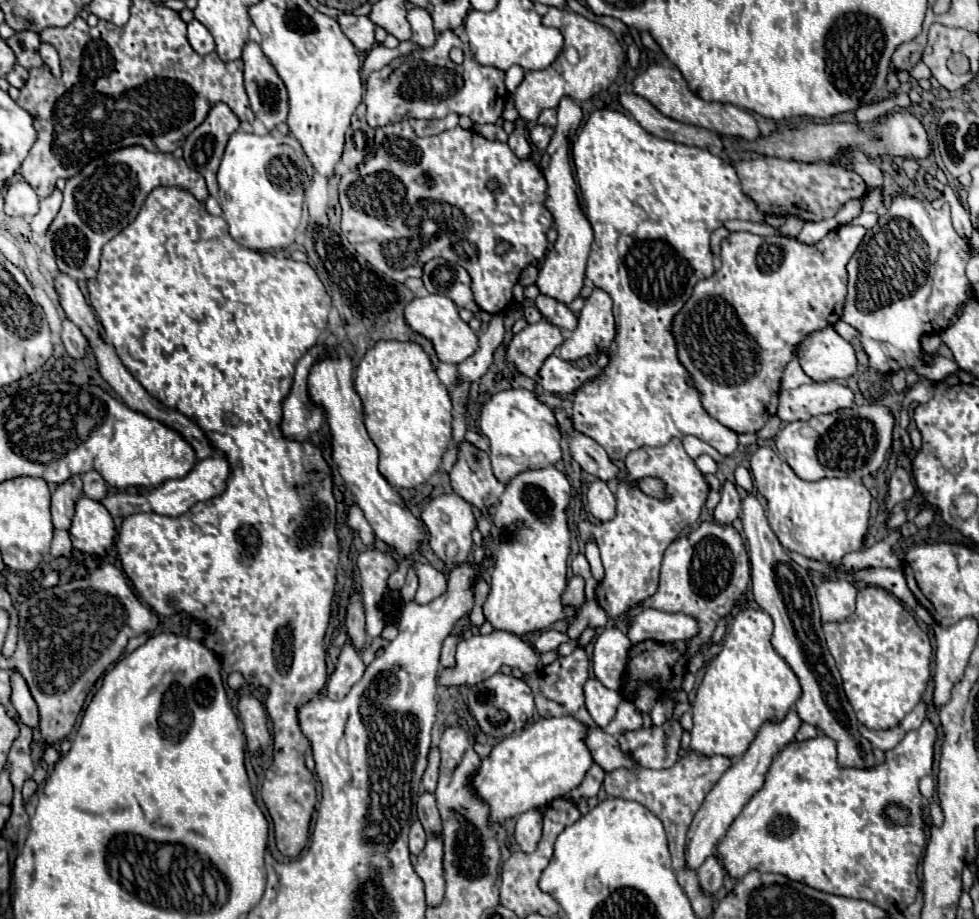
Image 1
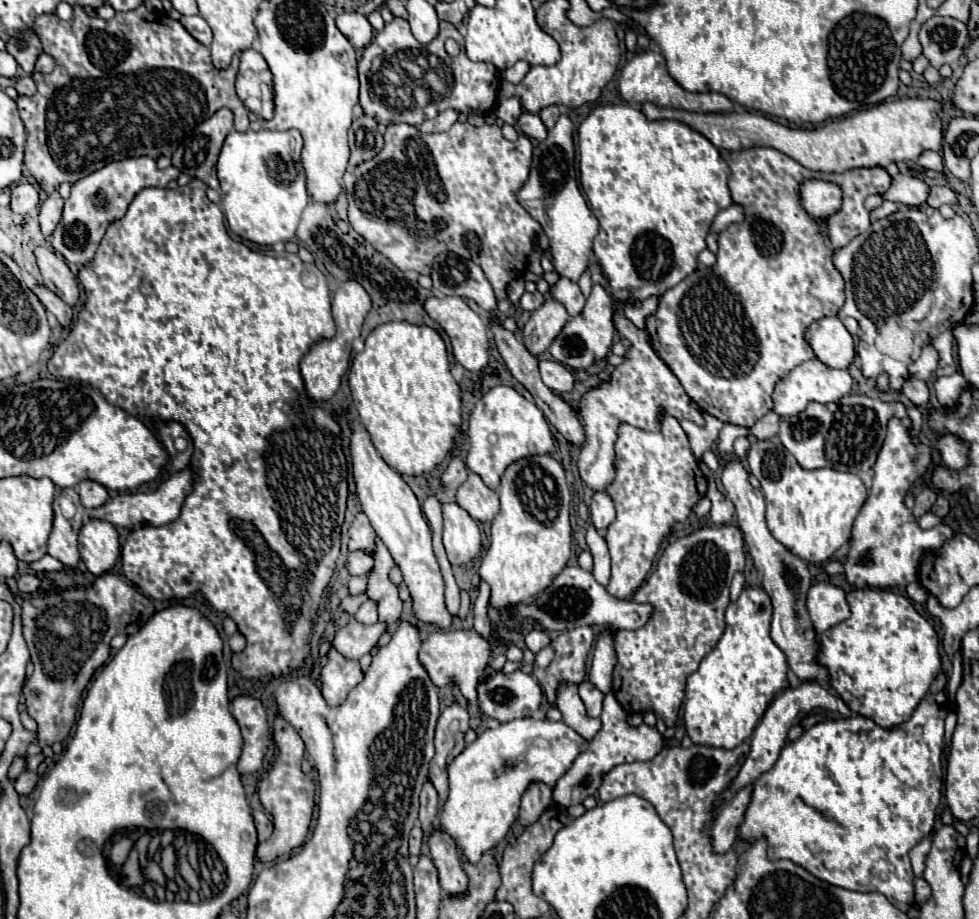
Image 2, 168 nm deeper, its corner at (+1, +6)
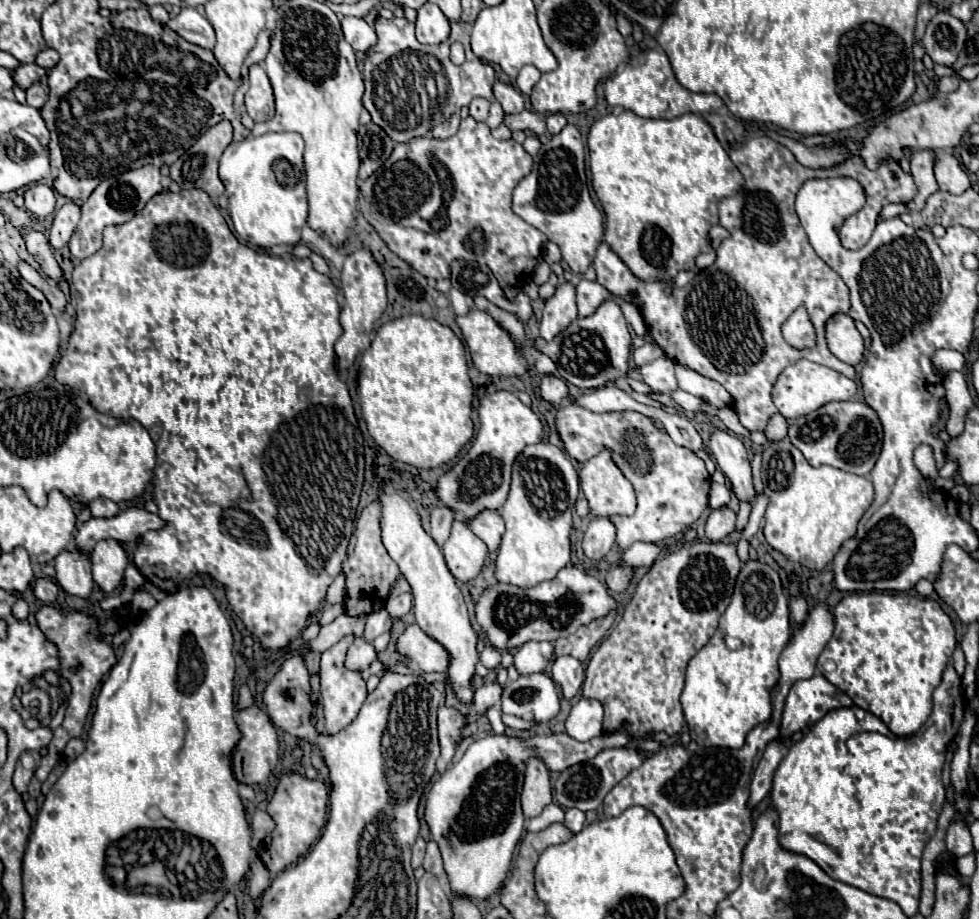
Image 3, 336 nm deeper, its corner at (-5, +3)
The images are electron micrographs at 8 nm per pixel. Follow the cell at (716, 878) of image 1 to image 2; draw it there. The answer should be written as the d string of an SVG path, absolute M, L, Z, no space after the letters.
M751 784L737 790L737 794L721 806L717 820L715 820L715 826L713 826L713 832L711 832L713 846L717 852L727 852L735 844L739 826L745 818L745 810L747 810L749 800L751 800L751 790L753 790Z

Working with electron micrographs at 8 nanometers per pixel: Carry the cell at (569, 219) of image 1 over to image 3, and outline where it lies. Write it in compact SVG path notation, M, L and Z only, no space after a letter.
M573 125L541 145L529 177L523 177L513 191L513 211L559 245L563 261L577 275L583 275L595 259L603 237L603 215L593 205L585 179L583 137Z

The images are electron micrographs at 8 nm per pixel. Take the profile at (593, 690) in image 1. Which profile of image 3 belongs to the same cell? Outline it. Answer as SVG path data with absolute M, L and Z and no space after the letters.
M581 697L573 705L565 721L565 731L577 741L589 741L601 735L603 733L603 705L599 701L589 701Z

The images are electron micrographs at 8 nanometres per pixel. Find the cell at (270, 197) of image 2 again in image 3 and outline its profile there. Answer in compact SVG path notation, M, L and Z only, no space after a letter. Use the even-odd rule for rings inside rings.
M265 133L265 135L261 135L261 137L247 137L247 139L243 139L243 141L233 141L233 143L225 149L225 153L221 155L219 179L221 179L223 185L225 185L225 195L227 195L227 199L229 199L229 215L231 215L231 219L233 219L235 231L237 231L237 235L239 235L243 241L247 241L247 243L251 243L251 245L259 245L259 247L263 247L263 249L271 249L273 245L291 245L291 247L293 247L293 245L302 242L308 245L311 250L320 251L318 253L323 255L321 252L321 249L323 248L319 248L321 246L315 246L317 245L315 244L315 241L317 241L316 239L320 239L318 237L324 236L320 232L311 229L307 223L307 193L305 193L303 149L305 149L305 143L303 143L303 137L301 137L299 133ZM305 227L309 227L311 237L305 237Z

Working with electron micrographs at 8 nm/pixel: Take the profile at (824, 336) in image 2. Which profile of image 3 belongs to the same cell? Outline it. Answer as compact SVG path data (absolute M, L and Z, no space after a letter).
M837 313L825 325L825 341L829 351L847 365L857 365L863 359L863 337L855 329L849 315Z

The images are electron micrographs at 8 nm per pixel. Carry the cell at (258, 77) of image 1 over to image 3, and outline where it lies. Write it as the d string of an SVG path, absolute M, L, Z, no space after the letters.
M261 65L249 67L249 91L245 95L245 107L247 107L249 117L255 123L269 121L275 113L275 99L273 99L271 81Z

